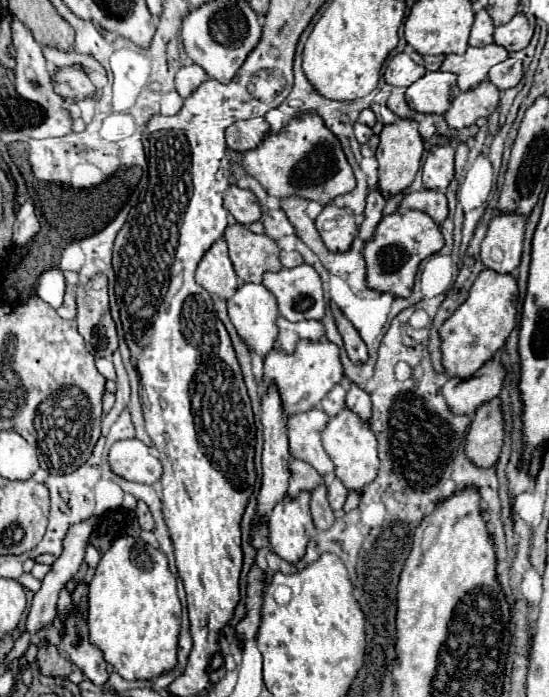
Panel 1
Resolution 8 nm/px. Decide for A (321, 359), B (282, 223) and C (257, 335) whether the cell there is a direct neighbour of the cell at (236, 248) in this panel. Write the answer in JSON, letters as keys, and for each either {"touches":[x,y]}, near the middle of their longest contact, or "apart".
{"A":"apart","B":{"touches":[268,236]},"C":{"touches":[252,282]}}

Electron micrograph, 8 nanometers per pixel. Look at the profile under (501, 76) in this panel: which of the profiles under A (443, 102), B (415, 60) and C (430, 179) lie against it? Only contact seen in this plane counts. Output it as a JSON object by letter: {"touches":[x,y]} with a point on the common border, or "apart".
{"A":"apart","B":"apart","C":"apart"}

